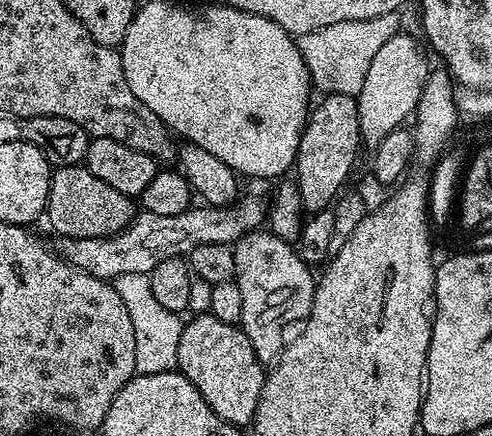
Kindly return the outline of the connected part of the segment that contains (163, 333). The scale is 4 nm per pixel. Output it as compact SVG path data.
M125 273L113 280L113 286L117 293L121 293L121 301L125 301L125 309L129 309L129 321L133 321L133 341L137 345L136 372L148 375L176 370L179 366L177 345L181 341L184 320L176 312L162 308L153 298L150 275Z

